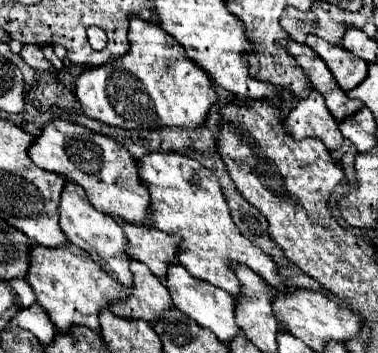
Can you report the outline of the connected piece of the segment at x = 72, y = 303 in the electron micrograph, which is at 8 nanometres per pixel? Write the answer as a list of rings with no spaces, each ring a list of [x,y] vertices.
[[[74,244],[62,248],[32,246],[30,272],[26,280],[38,298],[36,302],[48,312],[56,328],[66,334],[70,334],[74,326],[88,326],[90,330],[100,332],[100,312],[128,296],[128,290],[122,288],[122,284],[112,280],[90,256],[86,256],[86,252]]]

